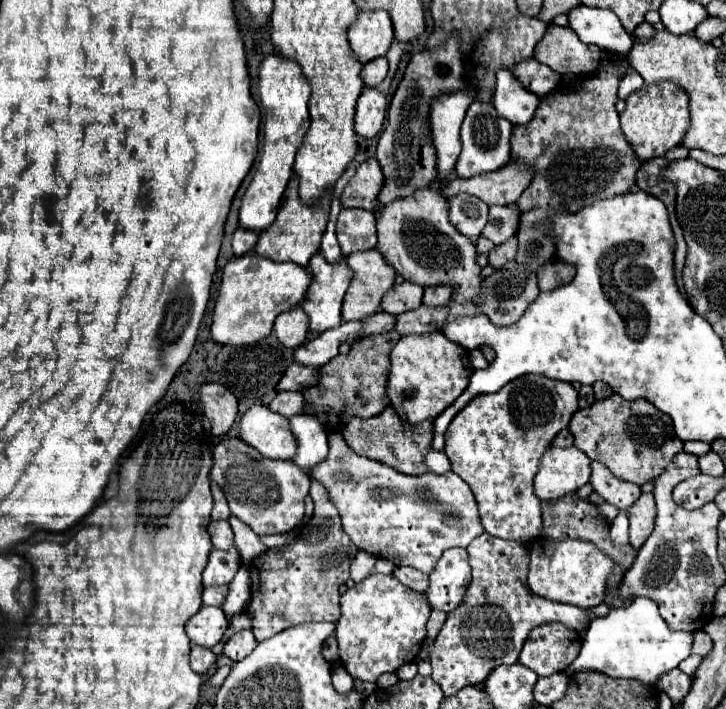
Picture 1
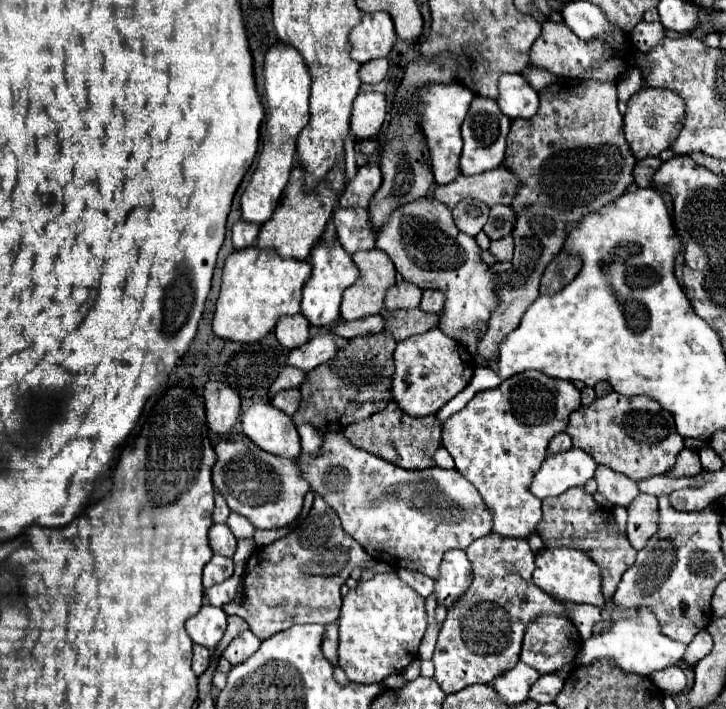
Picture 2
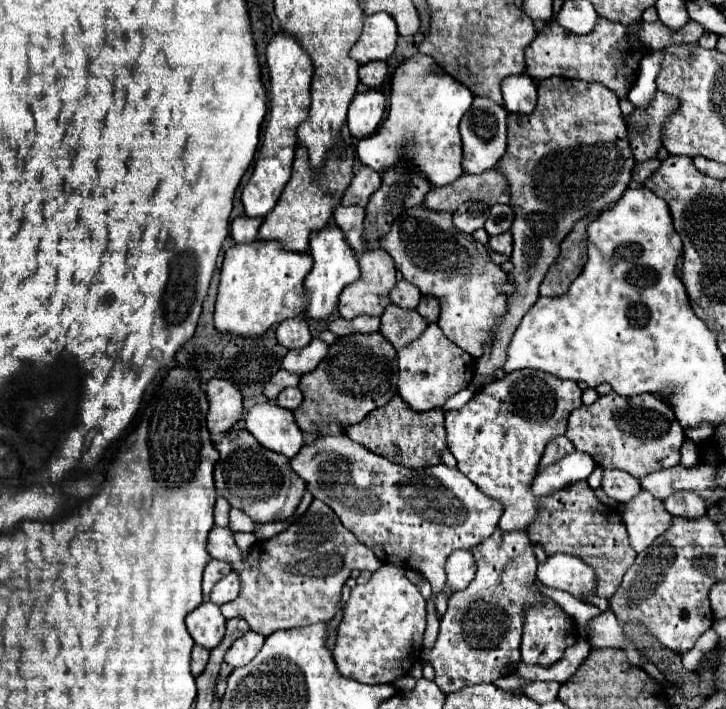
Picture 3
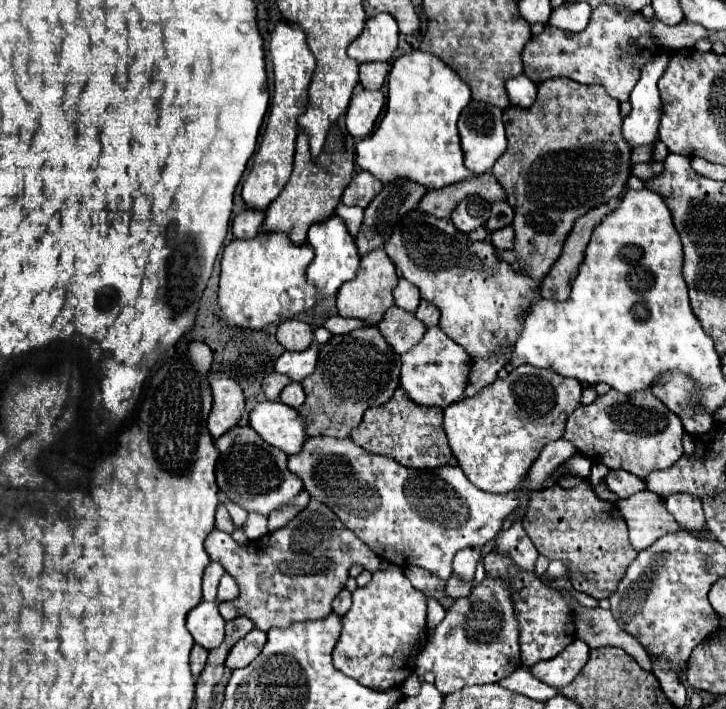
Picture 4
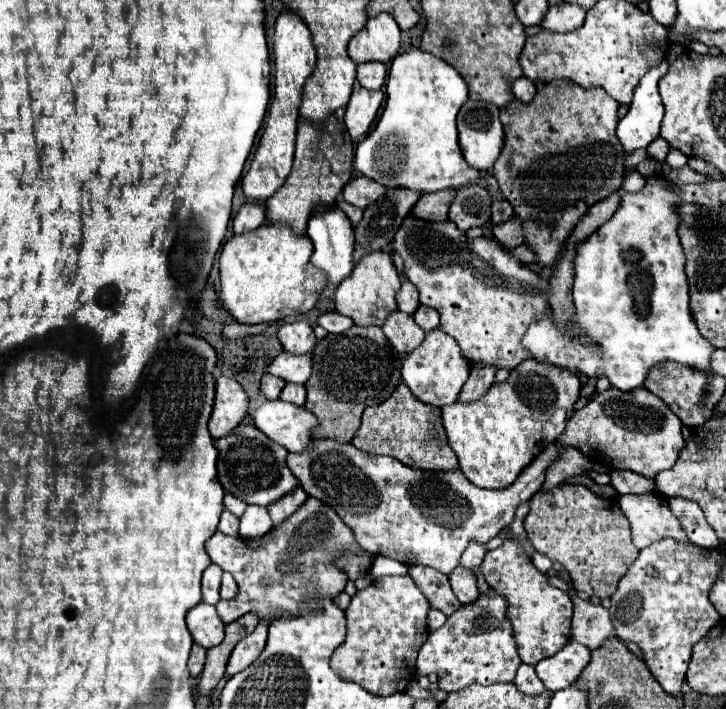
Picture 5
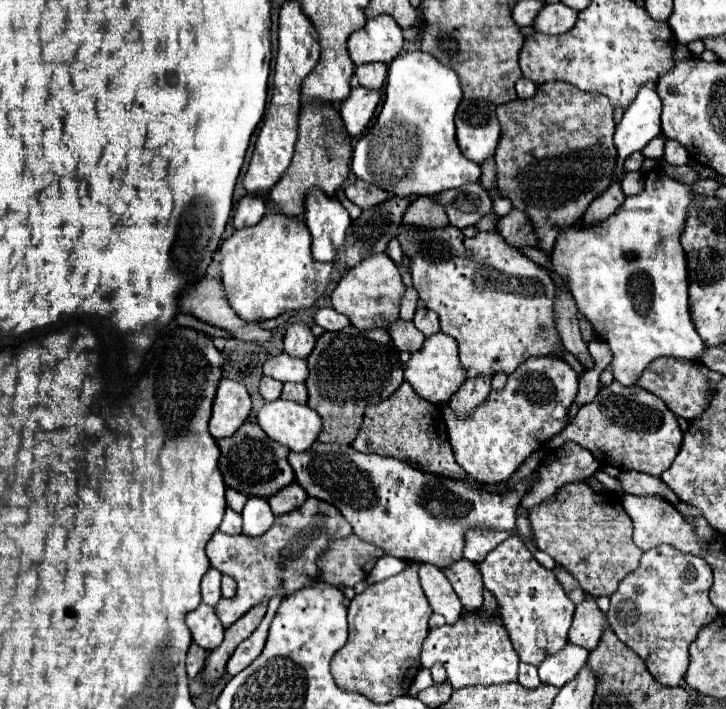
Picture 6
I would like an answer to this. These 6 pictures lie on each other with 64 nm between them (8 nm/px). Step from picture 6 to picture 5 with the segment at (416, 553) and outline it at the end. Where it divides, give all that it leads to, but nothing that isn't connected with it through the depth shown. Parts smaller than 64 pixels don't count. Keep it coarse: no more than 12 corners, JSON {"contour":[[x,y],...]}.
{"contour":[[336,440],[288,454],[374,556],[450,574],[536,494],[564,444],[504,490]]}

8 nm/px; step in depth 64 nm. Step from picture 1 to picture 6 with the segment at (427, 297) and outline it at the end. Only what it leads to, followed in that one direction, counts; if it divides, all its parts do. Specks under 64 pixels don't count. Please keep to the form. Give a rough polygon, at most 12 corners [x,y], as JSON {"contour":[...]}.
{"contour":[[420,306],[414,316],[416,328],[424,334],[440,332],[438,314]]}

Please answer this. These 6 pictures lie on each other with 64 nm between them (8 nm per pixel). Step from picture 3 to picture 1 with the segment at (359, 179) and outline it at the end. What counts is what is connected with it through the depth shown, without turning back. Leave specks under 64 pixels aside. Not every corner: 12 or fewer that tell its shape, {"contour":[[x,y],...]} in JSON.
{"contour":[[376,158],[356,166],[342,192],[344,208],[380,208],[384,186]]}

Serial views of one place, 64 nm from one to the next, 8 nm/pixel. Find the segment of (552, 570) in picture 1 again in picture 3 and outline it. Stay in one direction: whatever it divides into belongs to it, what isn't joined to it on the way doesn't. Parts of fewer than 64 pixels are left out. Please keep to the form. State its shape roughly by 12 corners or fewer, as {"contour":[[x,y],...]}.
{"contour":[[572,554],[538,564],[536,580],[609,609],[596,596],[596,574]]}

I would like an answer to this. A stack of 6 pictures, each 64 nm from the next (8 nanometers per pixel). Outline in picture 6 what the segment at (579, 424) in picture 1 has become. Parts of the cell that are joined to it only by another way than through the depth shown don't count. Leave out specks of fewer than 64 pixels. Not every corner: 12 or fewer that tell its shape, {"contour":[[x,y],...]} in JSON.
{"contour":[[612,382],[548,442],[600,466],[660,476],[678,418],[640,386]]}

